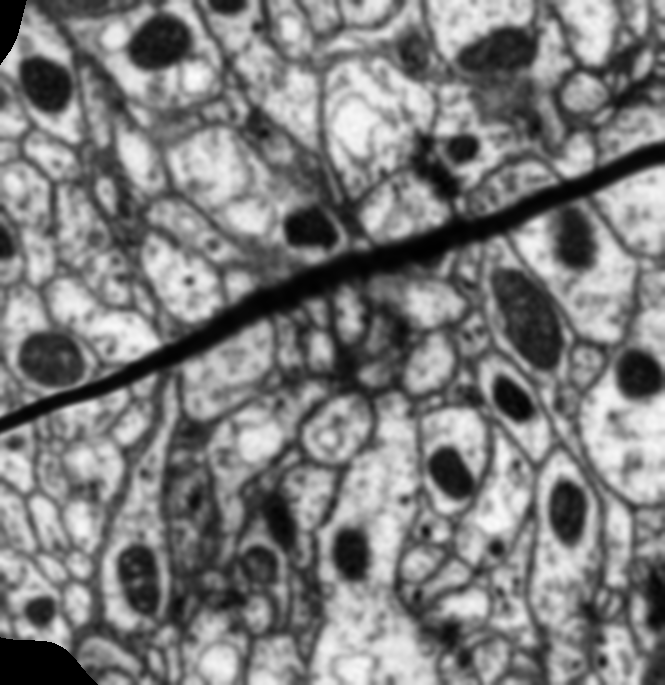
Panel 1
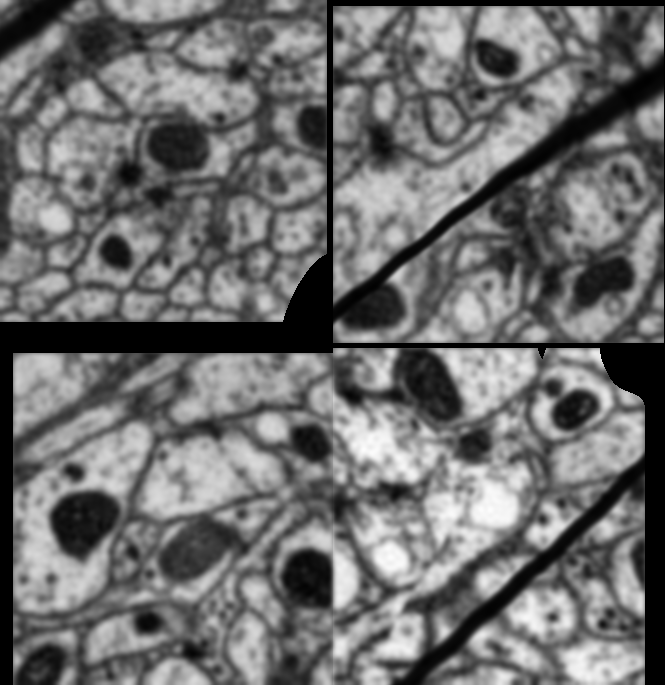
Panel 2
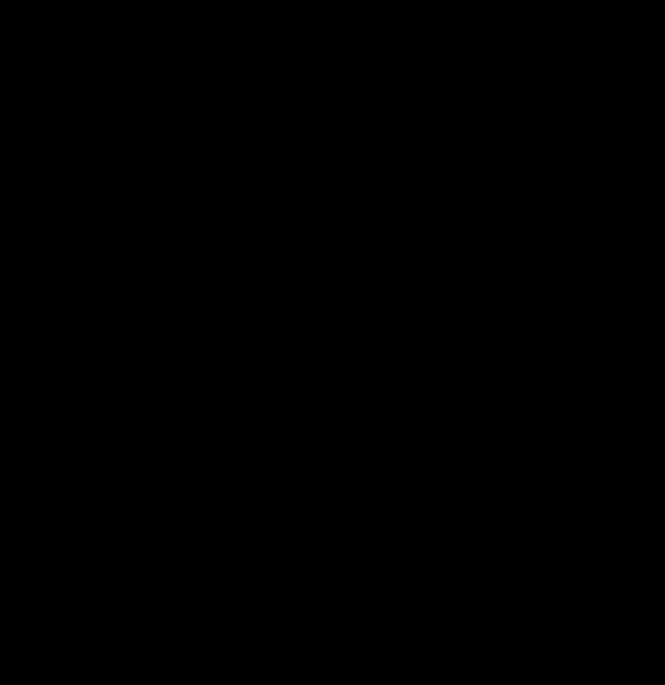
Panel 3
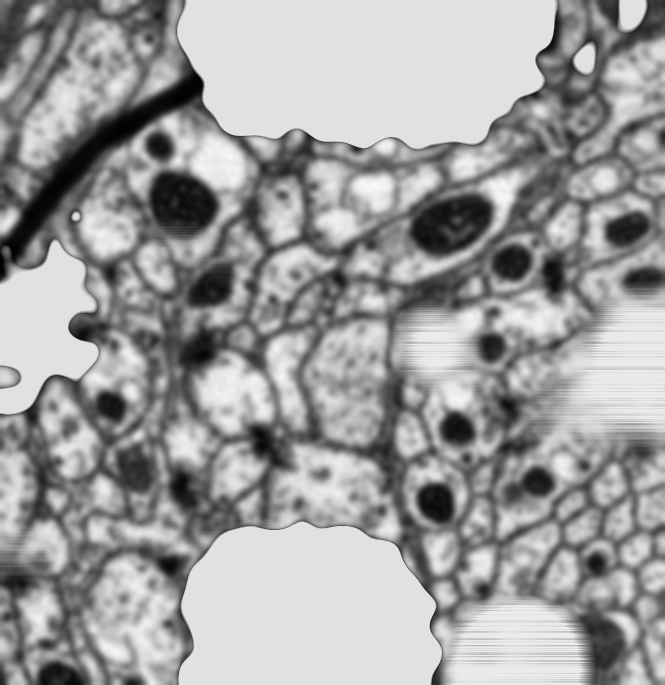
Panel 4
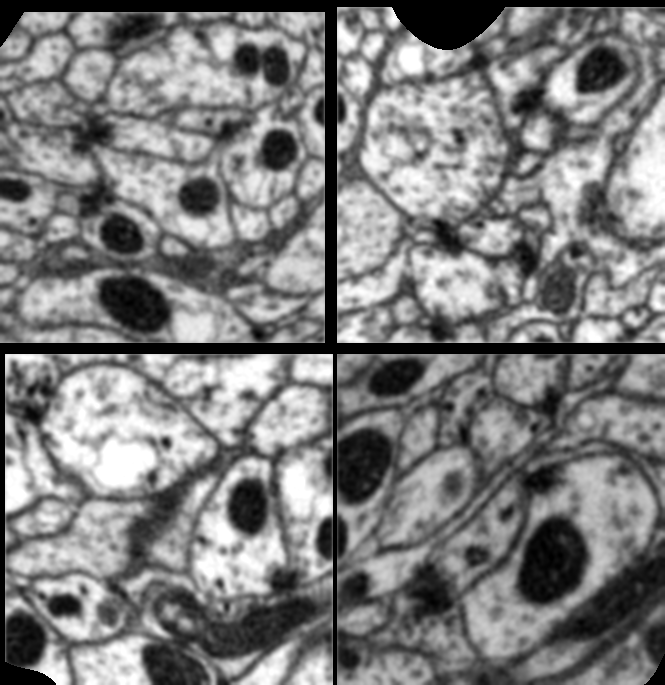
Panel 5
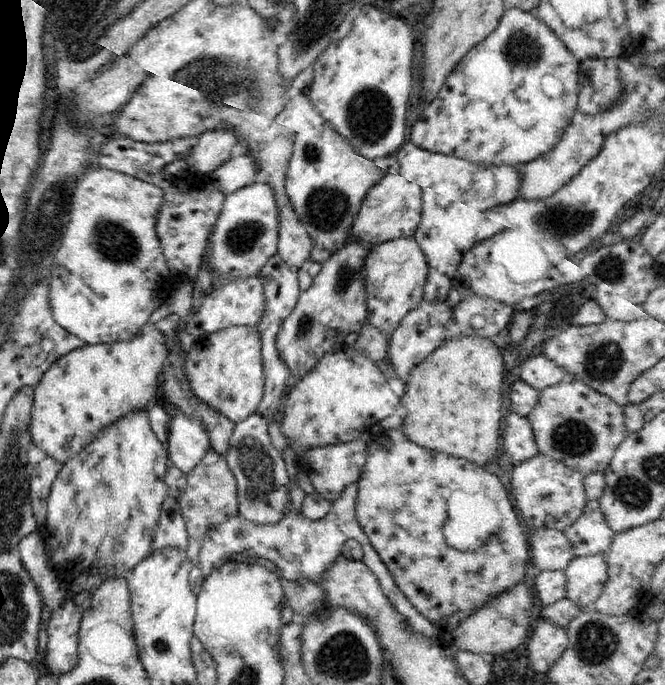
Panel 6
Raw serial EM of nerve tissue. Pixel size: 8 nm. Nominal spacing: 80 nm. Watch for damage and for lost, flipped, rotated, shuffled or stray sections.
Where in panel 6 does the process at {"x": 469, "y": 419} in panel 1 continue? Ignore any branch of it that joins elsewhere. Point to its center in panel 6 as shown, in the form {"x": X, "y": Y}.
{"x": 226, "y": 370}

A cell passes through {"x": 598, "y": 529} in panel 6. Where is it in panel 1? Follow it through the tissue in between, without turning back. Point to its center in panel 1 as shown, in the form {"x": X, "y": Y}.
{"x": 52, "y": 482}

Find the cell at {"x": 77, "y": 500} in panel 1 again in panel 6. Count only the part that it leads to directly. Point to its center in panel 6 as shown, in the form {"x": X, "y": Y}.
{"x": 551, "y": 552}

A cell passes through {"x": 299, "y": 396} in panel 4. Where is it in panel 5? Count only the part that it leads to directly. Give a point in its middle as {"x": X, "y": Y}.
{"x": 377, "y": 287}

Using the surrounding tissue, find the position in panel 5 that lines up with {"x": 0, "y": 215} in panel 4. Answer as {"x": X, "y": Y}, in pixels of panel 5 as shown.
{"x": 487, "y": 642}

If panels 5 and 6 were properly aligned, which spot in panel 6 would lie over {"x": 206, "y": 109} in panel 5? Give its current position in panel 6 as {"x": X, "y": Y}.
{"x": 653, "y": 420}

